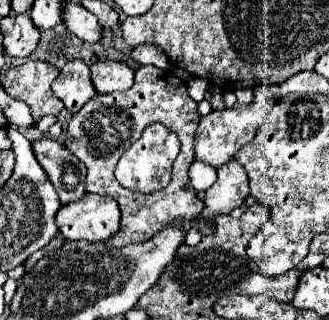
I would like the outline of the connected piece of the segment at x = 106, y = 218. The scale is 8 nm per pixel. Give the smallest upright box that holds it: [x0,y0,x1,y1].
[57,193,121,241]

